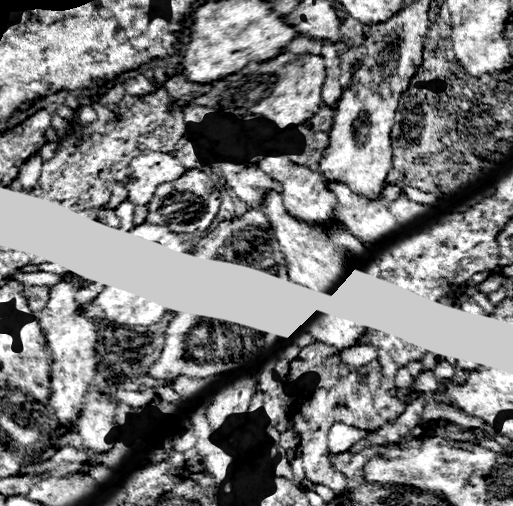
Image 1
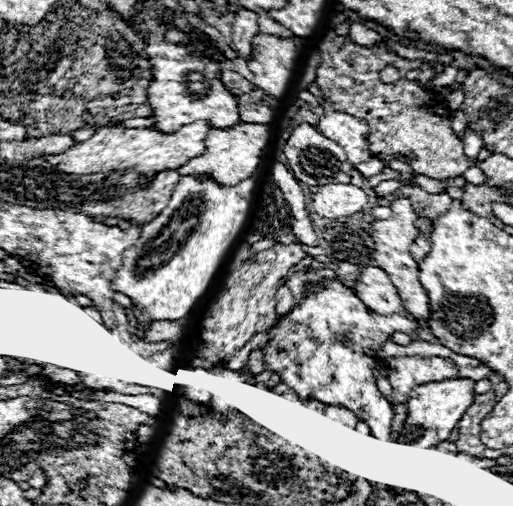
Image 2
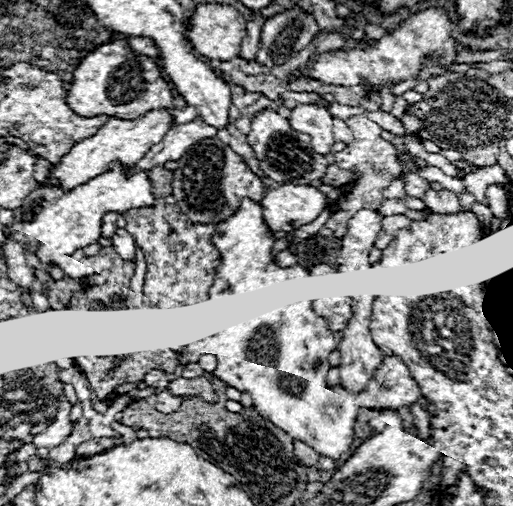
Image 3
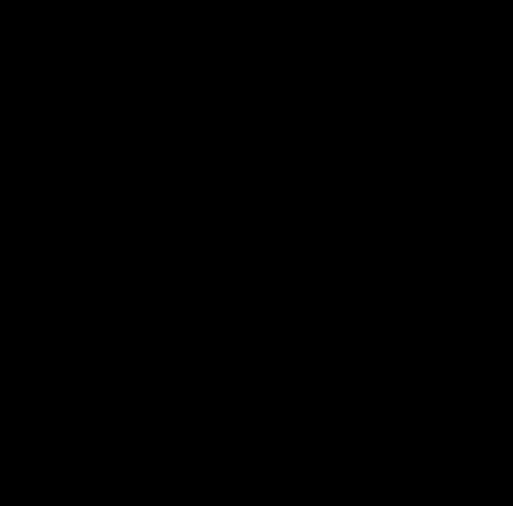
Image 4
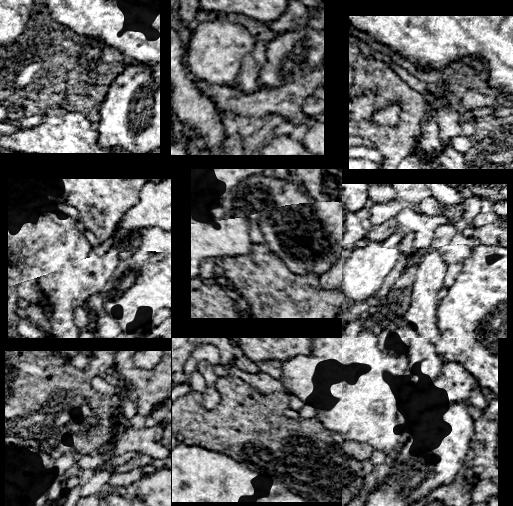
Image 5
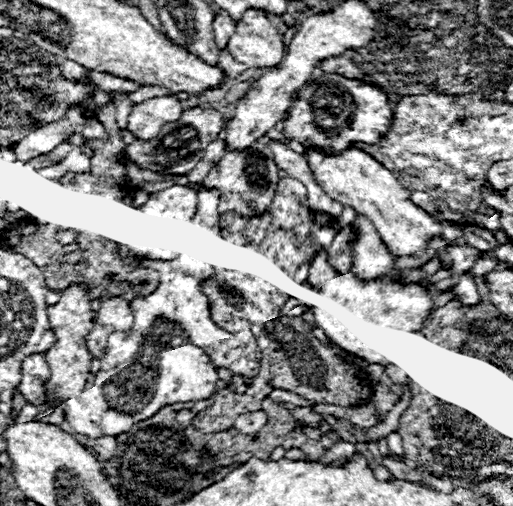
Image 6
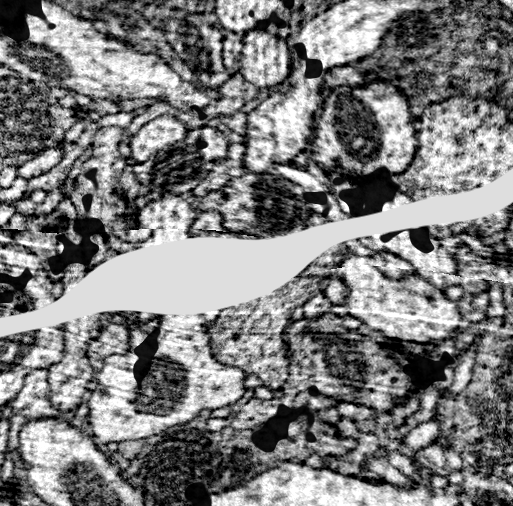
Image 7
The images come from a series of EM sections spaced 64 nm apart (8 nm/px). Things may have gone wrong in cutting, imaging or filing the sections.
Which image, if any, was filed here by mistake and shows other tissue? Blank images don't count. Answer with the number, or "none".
none

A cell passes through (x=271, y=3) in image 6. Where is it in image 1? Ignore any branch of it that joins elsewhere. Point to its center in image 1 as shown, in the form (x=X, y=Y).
(x=228, y=43)

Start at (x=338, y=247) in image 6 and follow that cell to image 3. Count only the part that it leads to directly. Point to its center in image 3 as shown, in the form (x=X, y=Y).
(x=109, y=224)

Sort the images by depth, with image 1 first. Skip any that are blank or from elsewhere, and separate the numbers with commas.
1, 2, 5, 3, 7, 6

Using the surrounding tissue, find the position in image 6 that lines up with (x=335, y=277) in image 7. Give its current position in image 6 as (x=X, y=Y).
(x=335, y=242)

